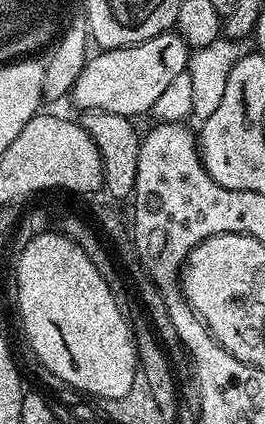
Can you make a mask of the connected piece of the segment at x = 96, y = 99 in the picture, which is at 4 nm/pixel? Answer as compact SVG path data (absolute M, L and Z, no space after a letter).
M177 31L161 32L139 44L129 44L127 48L107 48L91 55L86 65L80 70L79 77L75 79L72 99L78 110L97 110L111 112L121 116L138 118L141 112L149 113L158 98L168 89L172 80L186 71L186 63L190 61L191 49L186 47L182 37Z

